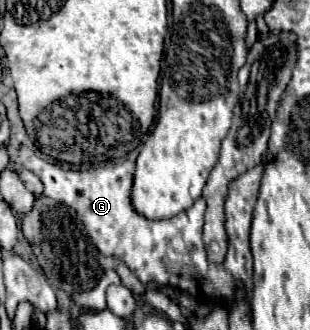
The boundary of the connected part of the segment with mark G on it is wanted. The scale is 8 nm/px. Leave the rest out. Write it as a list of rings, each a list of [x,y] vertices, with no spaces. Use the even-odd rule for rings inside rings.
[[[21,147],[17,157],[19,167],[33,171],[43,181],[43,193],[55,201],[61,201],[77,211],[81,217],[85,231],[89,233],[93,245],[103,255],[119,257],[135,275],[137,279],[157,285],[171,285],[179,291],[189,291],[197,301],[225,301],[225,297],[233,297],[235,287],[241,283],[247,291],[253,289],[253,259],[249,249],[249,227],[251,227],[251,213],[257,201],[259,181],[263,175],[263,165],[257,165],[237,177],[229,187],[227,197],[227,237],[229,237],[229,251],[221,265],[209,263],[207,257],[201,257],[201,229],[203,229],[203,215],[205,215],[205,201],[197,201],[189,211],[175,215],[171,219],[151,221],[143,215],[137,215],[131,205],[131,185],[133,185],[133,171],[135,163],[127,159],[117,159],[115,163],[109,161],[105,165],[97,165],[95,169],[79,171],[79,169],[61,169],[49,161],[39,159],[27,147]]]

